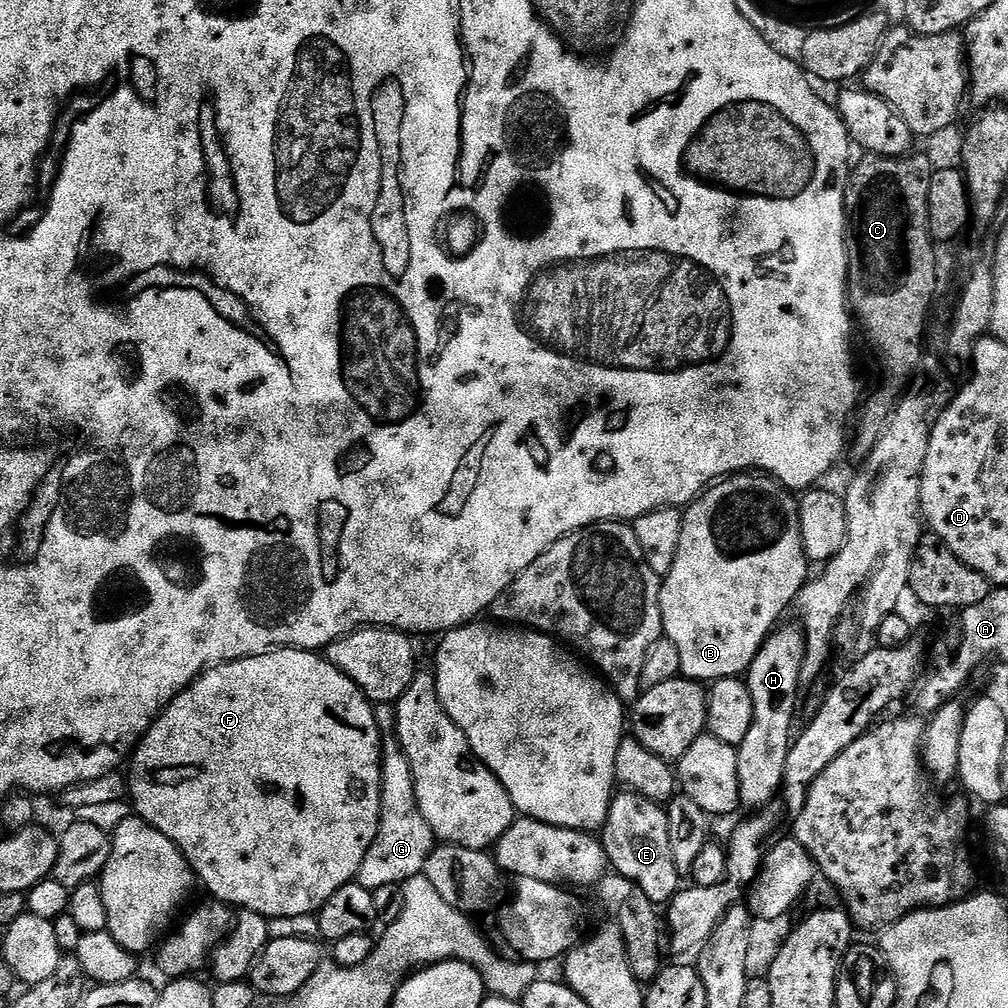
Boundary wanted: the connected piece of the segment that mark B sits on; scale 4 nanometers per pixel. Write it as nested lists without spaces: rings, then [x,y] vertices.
[[[749,470],[743,474],[733,474],[711,485],[703,494],[687,505],[684,512],[682,538],[678,538],[678,554],[674,558],[674,566],[670,566],[670,574],[663,577],[660,585],[660,609],[664,623],[664,636],[674,646],[678,646],[680,655],[680,676],[685,680],[715,682],[728,676],[743,677],[754,662],[758,650],[764,641],[772,635],[780,615],[795,601],[809,579],[810,561],[802,546],[802,530],[800,529],[800,506],[797,497],[789,489],[783,488],[779,482],[767,474],[757,474]]]

